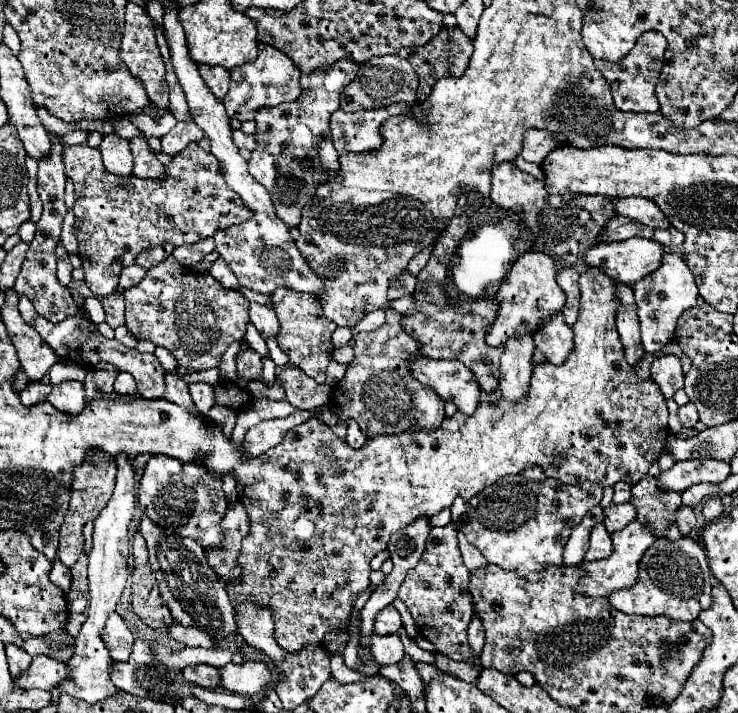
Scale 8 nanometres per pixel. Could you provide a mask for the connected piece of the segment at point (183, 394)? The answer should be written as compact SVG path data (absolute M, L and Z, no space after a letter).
M179 372L167 374L167 390L165 390L163 398L187 408L189 412L197 412L197 408L191 400L191 394L189 394L189 384L183 380L183 376Z

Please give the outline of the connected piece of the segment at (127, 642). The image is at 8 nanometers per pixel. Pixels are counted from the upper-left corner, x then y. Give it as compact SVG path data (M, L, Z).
M117 612L109 616L103 638L105 638L105 644L107 644L111 658L115 662L127 662L129 660L131 648L133 648L133 634Z

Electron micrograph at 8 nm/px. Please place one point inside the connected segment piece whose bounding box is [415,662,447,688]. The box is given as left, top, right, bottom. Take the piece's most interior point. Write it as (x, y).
(428, 672)

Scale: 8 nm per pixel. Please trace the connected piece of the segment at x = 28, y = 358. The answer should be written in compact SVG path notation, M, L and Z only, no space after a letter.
M13 289L6 291L5 304L1 308L1 318L7 326L9 338L13 346L17 348L17 356L21 366L25 368L31 382L41 380L47 370L59 360L59 356L53 352L53 348L31 328L17 310L19 296Z

